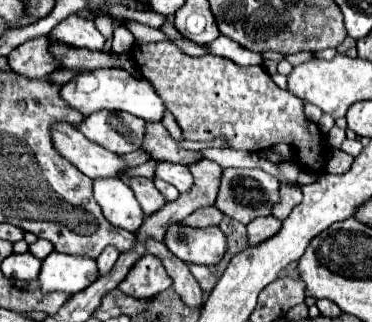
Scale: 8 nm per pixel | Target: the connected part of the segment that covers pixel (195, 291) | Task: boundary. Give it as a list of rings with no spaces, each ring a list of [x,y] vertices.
[[[147,238],[145,246],[149,254],[157,256],[163,262],[167,274],[173,278],[173,288],[177,290],[181,300],[189,306],[199,306],[203,302],[203,292],[199,288],[199,282],[189,272],[189,268],[177,256],[173,256],[163,242],[157,242],[155,238]]]

